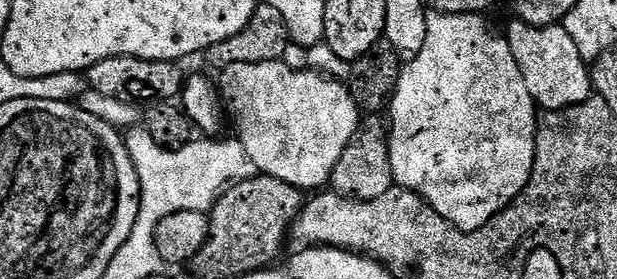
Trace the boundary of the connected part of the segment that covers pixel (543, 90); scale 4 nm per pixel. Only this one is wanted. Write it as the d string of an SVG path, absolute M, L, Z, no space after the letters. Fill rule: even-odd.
M518 21L505 31L507 44L525 77L525 89L543 111L560 111L573 105L581 105L592 98L592 72L588 60L581 57L573 37L569 37L562 25L549 27L530 27Z

